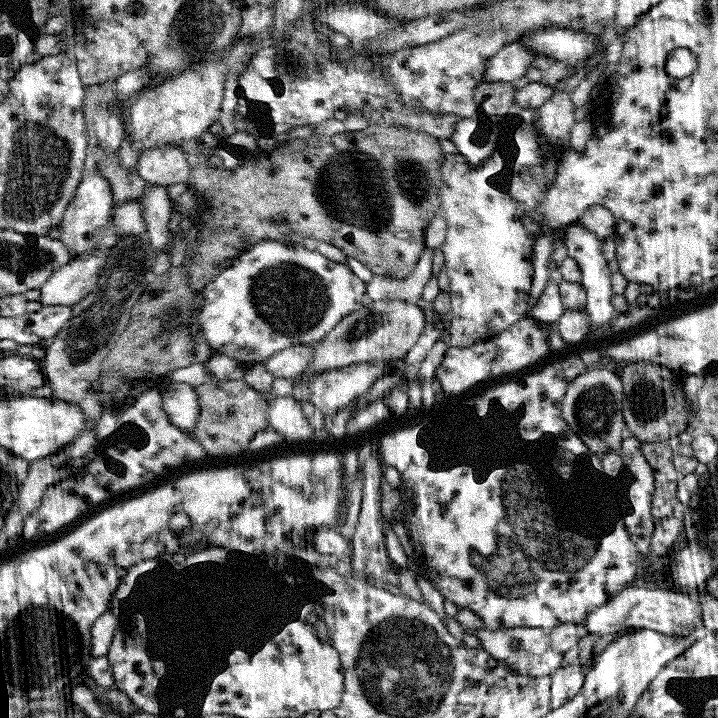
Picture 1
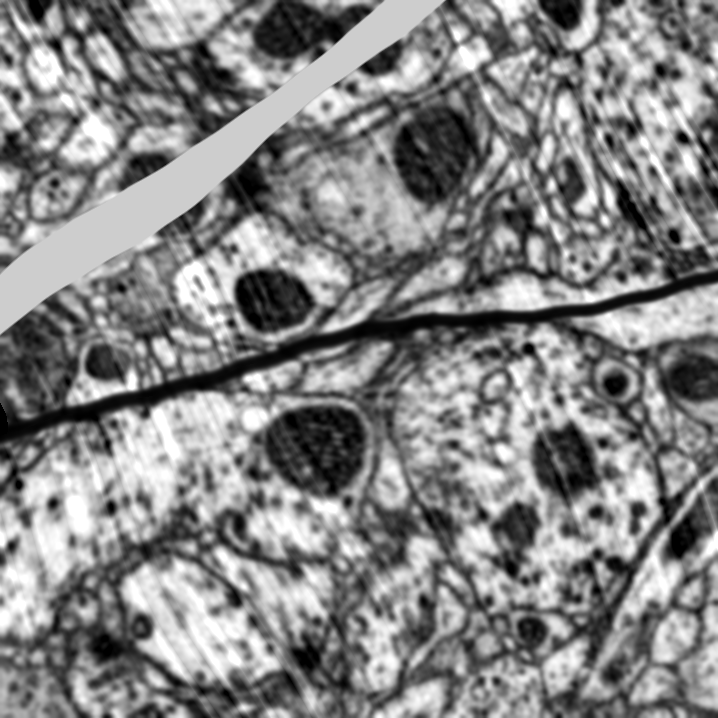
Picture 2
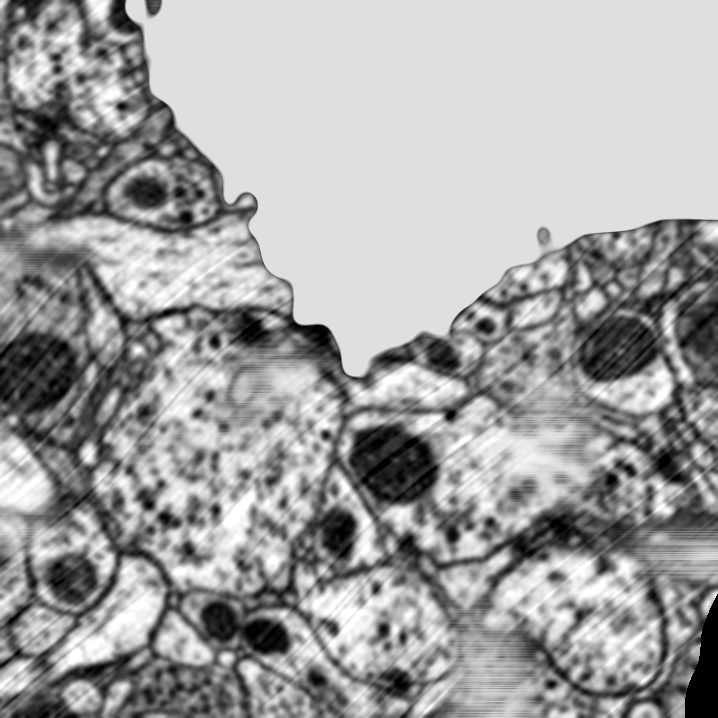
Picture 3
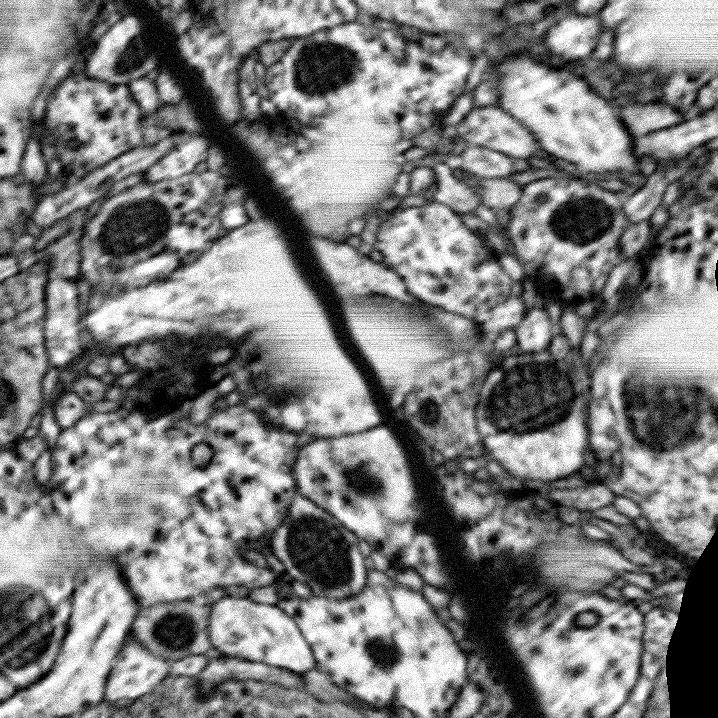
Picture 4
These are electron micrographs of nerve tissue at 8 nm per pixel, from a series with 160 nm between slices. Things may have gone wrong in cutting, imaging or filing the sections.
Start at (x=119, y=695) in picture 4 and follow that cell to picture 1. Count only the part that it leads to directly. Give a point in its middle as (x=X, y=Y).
(x=567, y=680)

